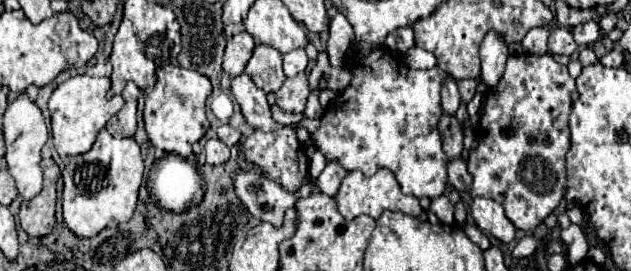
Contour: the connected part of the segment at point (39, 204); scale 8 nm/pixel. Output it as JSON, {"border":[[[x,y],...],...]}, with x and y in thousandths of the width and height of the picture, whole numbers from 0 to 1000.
{"border":[[[78,576],[68,598],[81,598],[68,620],[68,701],[30,768],[33,841],[55,878],[74,871],[87,834],[87,672],[94,657],[94,613]]]}

